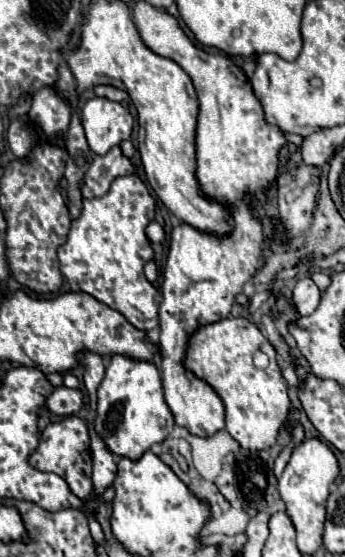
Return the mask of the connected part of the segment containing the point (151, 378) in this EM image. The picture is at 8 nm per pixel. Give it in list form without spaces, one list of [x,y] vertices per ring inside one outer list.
[[[113,355],[97,389],[95,429],[111,453],[137,459],[153,443],[161,443],[173,431],[175,419],[165,403],[159,369],[153,361],[139,361],[127,355]]]

